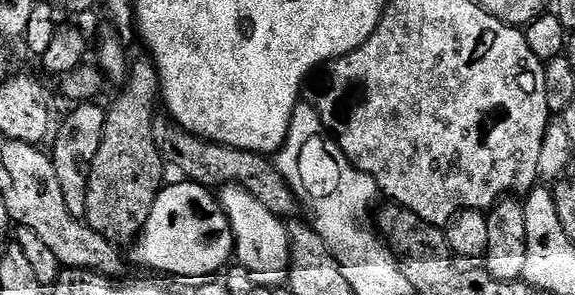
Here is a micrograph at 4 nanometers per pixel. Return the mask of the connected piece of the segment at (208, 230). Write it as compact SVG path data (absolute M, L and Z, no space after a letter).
M200 182L183 183L169 183L156 195L148 221L131 245L132 260L144 267L141 269L156 274L173 272L176 276L208 278L211 272L221 267L220 272L233 259L236 236L232 233L228 215L224 213L217 193Z

